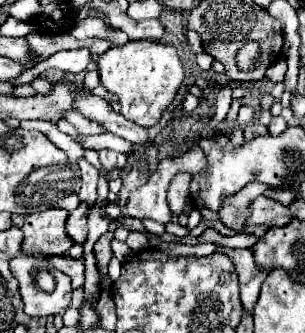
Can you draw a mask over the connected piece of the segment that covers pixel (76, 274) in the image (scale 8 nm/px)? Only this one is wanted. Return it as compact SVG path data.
M54 255L54 257L48 257L48 261L72 279L72 289L82 287L82 283L84 283L84 259L72 259L68 255L64 255L64 257Z

